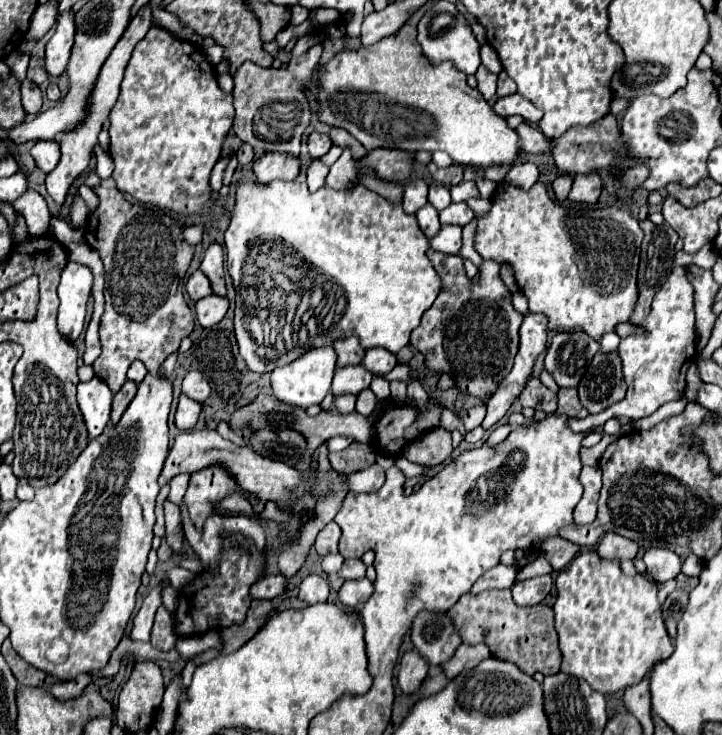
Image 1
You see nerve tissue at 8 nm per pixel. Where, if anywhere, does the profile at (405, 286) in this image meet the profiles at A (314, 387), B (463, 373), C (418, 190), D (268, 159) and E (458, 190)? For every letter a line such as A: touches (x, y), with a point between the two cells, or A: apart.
A: touches (300, 356)
B: touches (435, 297)
C: touches (405, 211)
D: touches (271, 181)
E: apart

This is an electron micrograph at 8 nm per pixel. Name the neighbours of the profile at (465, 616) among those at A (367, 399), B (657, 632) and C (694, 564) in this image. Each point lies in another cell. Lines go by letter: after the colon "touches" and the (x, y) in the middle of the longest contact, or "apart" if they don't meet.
A: apart
B: touches (557, 636)
C: apart

